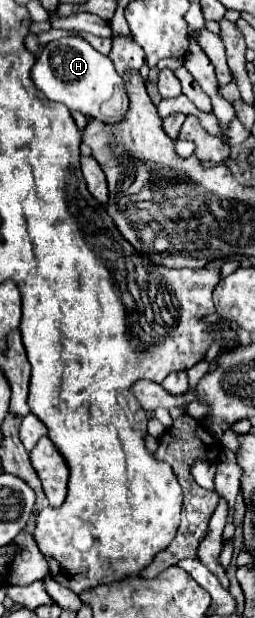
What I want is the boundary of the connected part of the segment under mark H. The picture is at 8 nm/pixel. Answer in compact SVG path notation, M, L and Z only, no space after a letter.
M63 37L49 41L41 49L31 69L31 79L49 101L63 103L71 111L81 111L85 117L99 119L103 123L119 123L125 117L129 101L123 79L117 75L113 61L95 51L81 37Z

